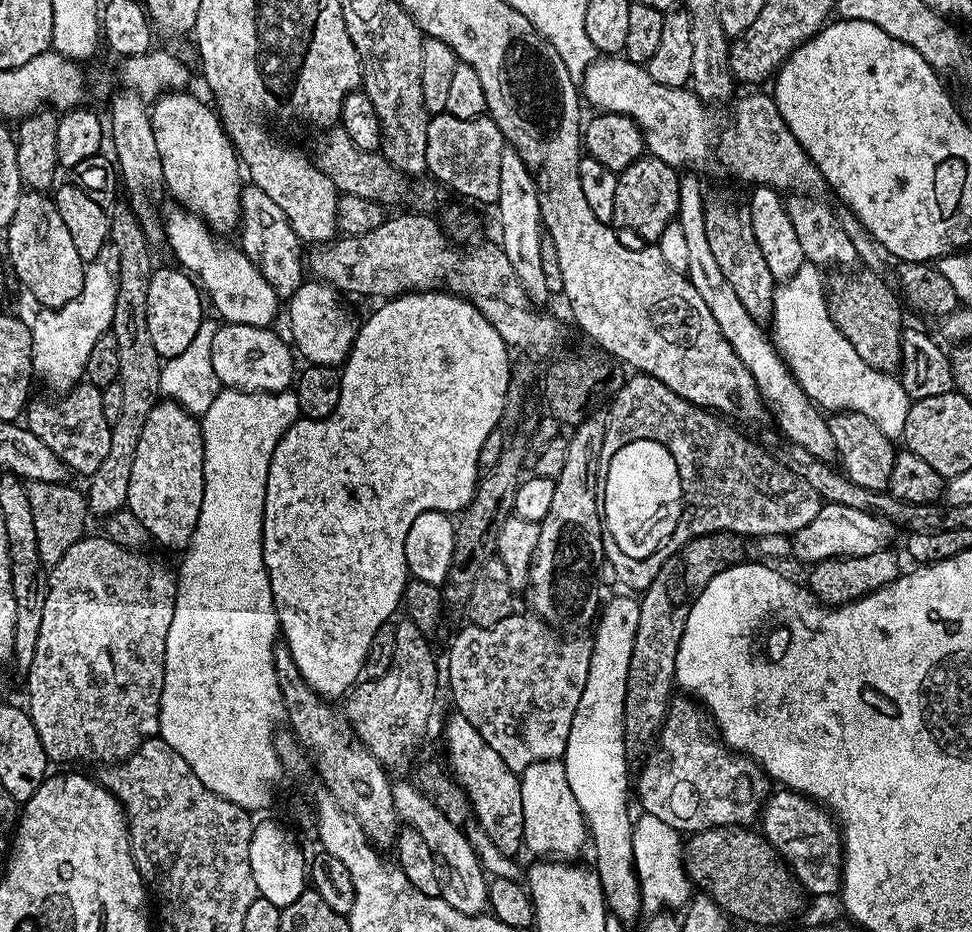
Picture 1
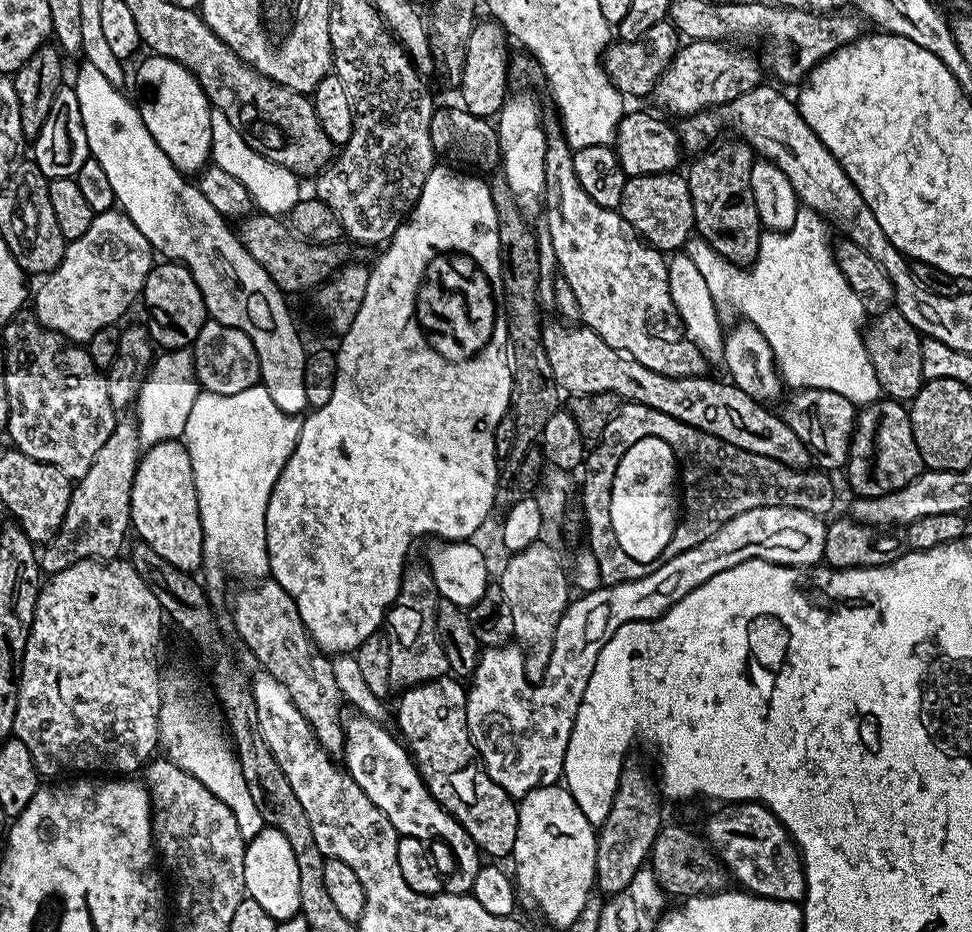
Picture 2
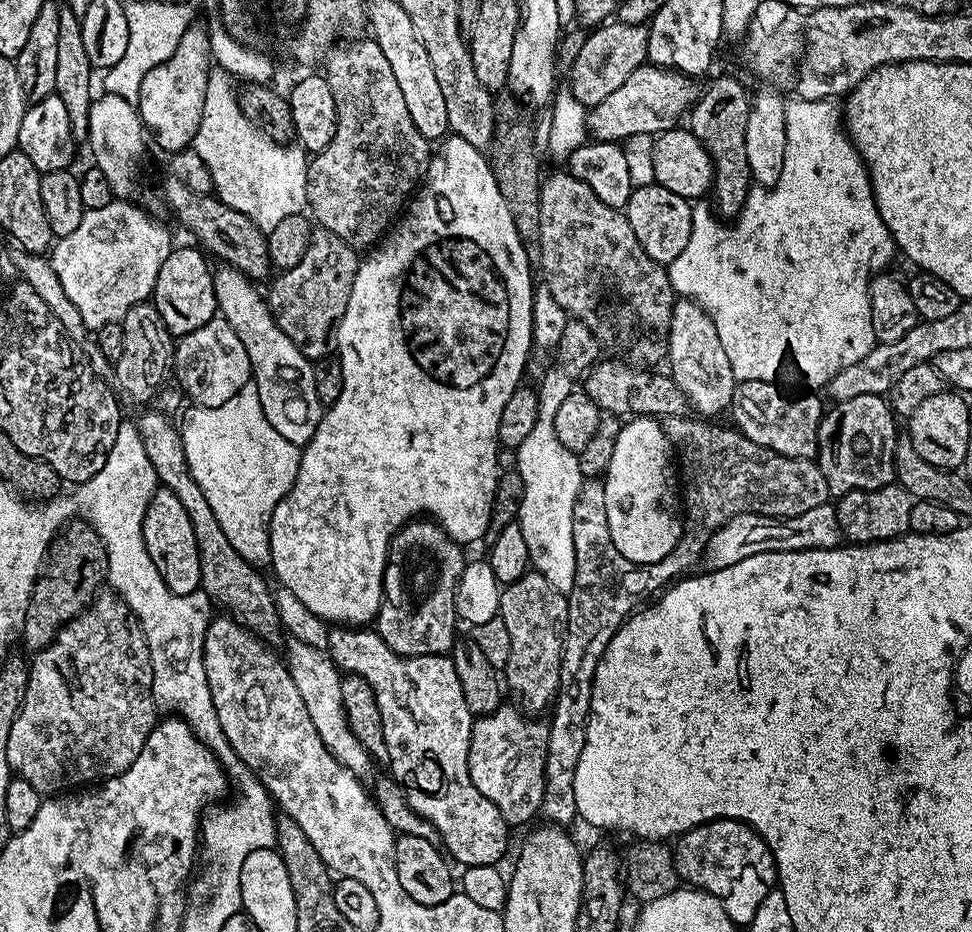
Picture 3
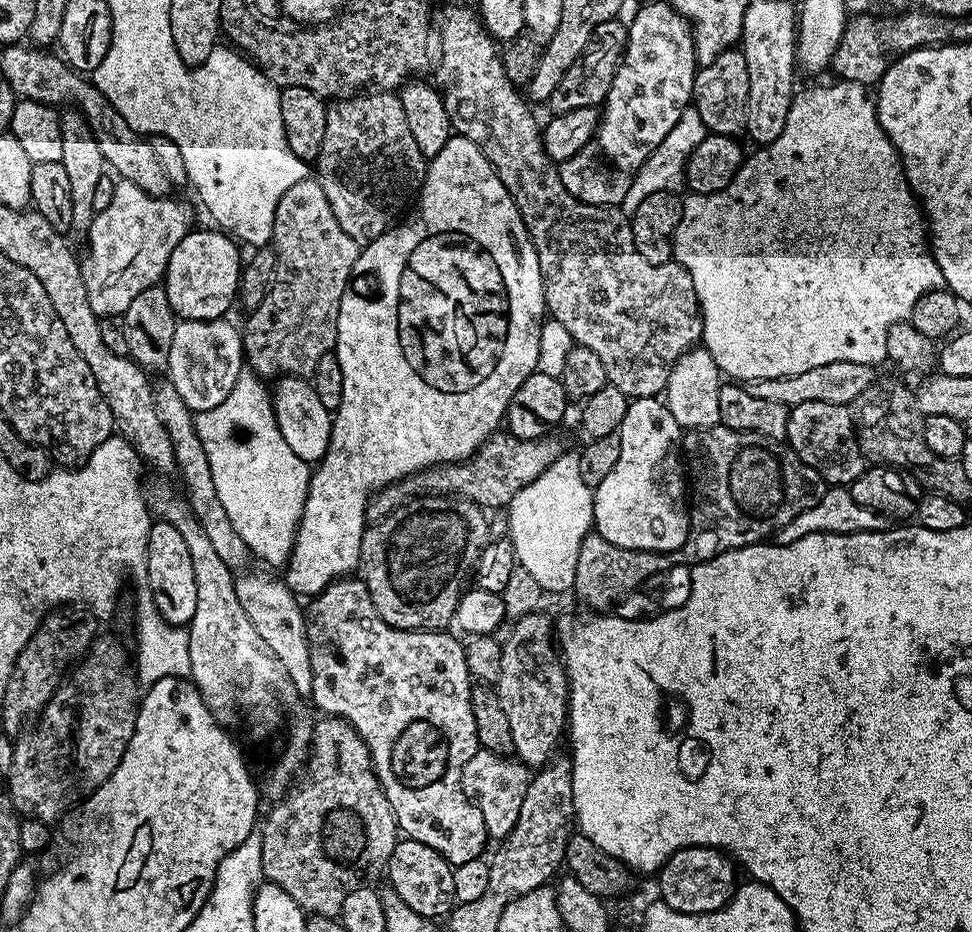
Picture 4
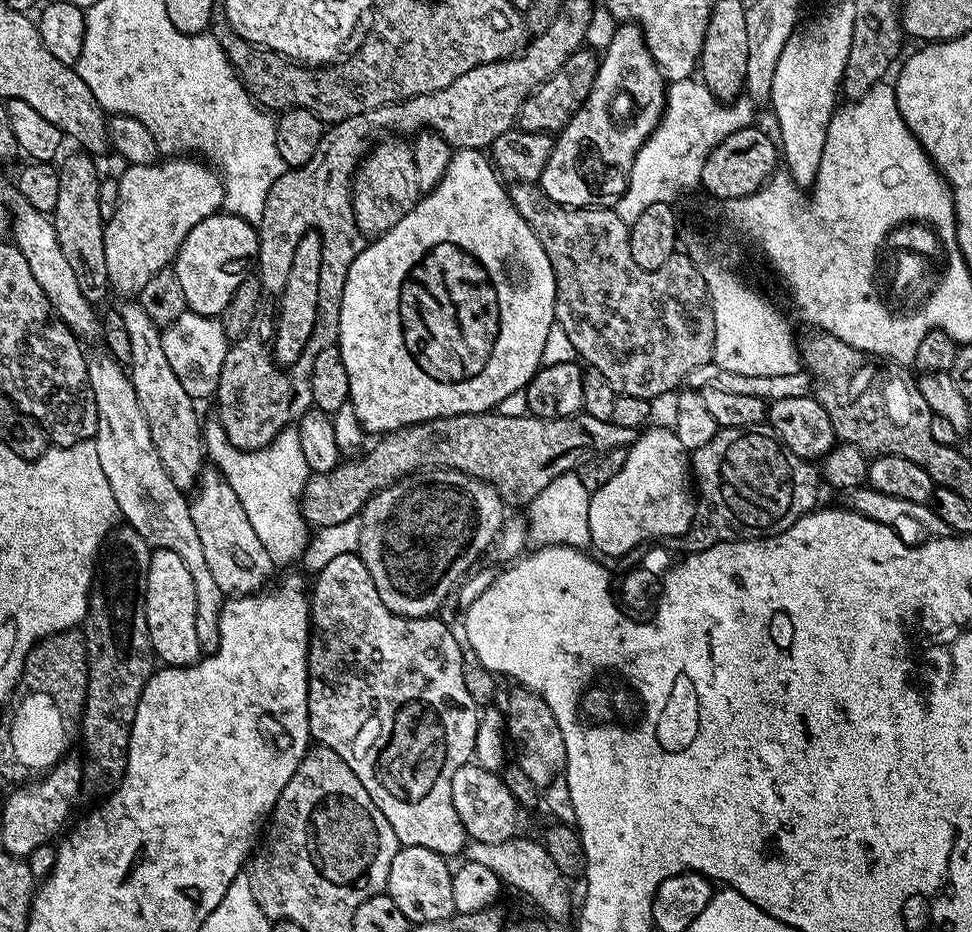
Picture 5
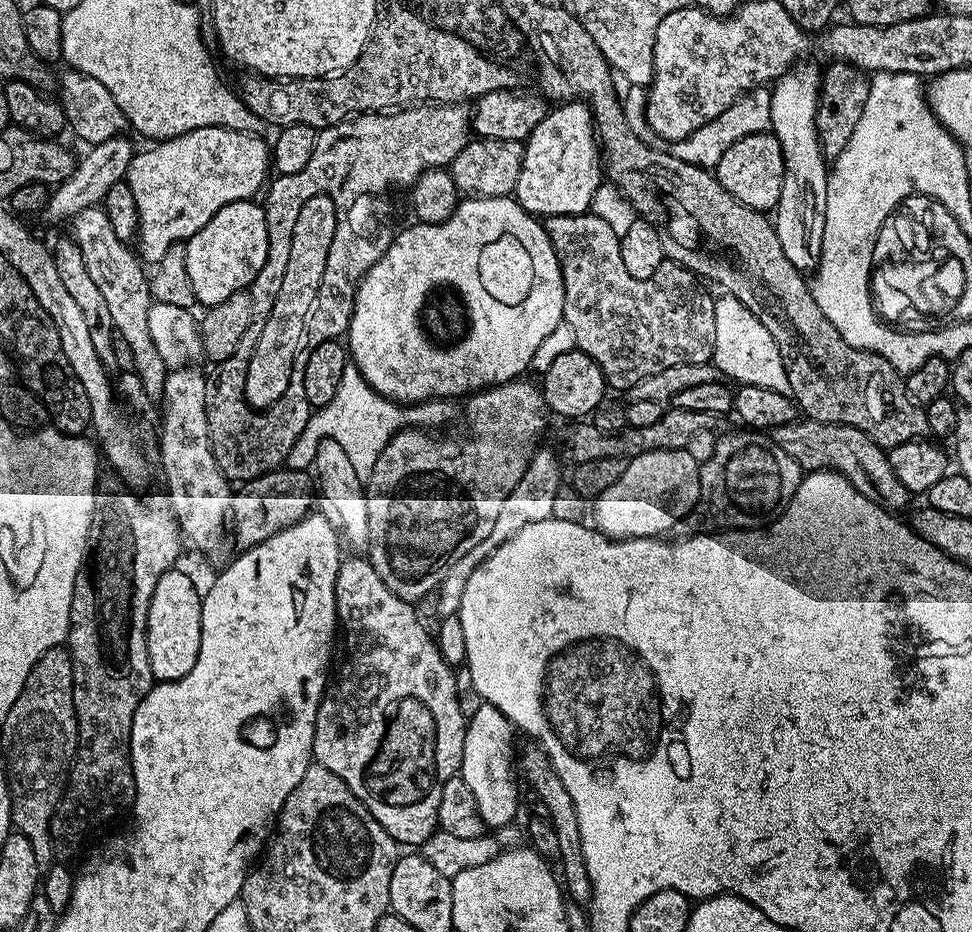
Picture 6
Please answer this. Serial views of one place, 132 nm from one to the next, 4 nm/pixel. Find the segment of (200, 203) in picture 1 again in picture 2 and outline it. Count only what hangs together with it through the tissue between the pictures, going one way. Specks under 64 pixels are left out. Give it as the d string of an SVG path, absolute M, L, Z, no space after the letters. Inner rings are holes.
M149 55L147 59L136 68L136 80L140 83L138 107L146 122L146 130L150 130L154 142L162 146L162 154L174 162L178 171L185 174L199 173L212 155L214 109L208 103L198 78L194 78L186 66L161 56Z

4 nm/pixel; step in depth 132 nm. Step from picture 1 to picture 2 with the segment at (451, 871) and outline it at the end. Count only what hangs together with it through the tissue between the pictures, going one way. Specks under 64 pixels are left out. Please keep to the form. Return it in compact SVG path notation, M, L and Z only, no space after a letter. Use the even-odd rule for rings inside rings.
M359 714L347 717L344 720L343 767L366 794L366 798L370 798L370 802L374 802L374 806L378 806L382 814L390 818L396 833L411 833L412 824L416 824L417 833L428 832L432 840L440 836L441 842L445 844L445 854L452 856L448 864L452 867L453 874L465 876L465 881L471 882L482 863L476 844L469 838L468 831L460 821L432 795L407 747L386 729L388 728L383 723L376 723Z

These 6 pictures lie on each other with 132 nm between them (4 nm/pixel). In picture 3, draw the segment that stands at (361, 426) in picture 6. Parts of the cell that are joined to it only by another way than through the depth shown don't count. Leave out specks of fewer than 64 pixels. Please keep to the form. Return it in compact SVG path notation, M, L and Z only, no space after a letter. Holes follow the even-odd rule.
M248 383L222 406L202 408L189 407L180 428L180 437L184 443L186 462L194 482L202 486L222 534L242 554L247 564L253 566L271 565L270 554L270 518L274 506L294 486L301 449L286 442L262 414L262 402L258 398L255 383Z

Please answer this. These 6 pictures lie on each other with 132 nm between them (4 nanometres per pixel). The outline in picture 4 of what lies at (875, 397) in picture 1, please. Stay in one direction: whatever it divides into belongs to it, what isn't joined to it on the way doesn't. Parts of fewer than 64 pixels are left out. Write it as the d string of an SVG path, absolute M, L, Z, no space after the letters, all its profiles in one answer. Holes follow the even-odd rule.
M837 79L836 84L828 84L825 88L808 88L797 91L792 98L790 106L790 114L786 118L786 126L782 130L782 134L772 144L766 144L757 147L756 153L749 155L743 166L738 170L738 174L734 174L734 178L730 182L730 186L726 186L722 190L718 190L709 196L689 195L683 201L684 213L678 222L678 230L672 239L672 254L675 263L681 266L690 274L690 278L694 278L694 290L698 294L698 302L700 303L700 312L704 316L704 334L702 337L703 347L707 348L714 360L720 367L721 373L725 377L731 378L736 382L753 380L754 378L786 378L790 374L802 374L806 370L814 370L814 366L826 366L826 362L862 362L873 366L880 366L888 360L888 351L886 350L886 334L890 334L890 326L905 323L911 317L914 310L914 302L918 302L918 298L922 298L928 292L932 292L935 288L945 287L942 278L942 270L938 266L938 262L932 257L930 251L930 233L926 227L926 217L922 211L922 205L919 200L912 194L912 187L908 185L907 178L904 177L904 167L900 165L900 156L896 152L896 147L890 142L890 138L882 130L882 126L878 122L878 114L876 113L876 101L873 93L865 85L858 82L850 82L849 80Z

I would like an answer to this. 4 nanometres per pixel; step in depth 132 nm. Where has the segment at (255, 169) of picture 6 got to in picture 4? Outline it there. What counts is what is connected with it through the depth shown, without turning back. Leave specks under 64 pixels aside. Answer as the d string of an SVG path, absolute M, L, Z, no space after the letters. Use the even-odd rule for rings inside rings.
M116 180L114 198L110 198L110 206L98 212L88 228L88 257L83 257L80 266L80 273L84 276L86 286L86 298L90 298L90 310L94 310L96 316L123 317L130 302L134 302L134 298L138 298L142 290L163 281L170 254L174 254L174 246L178 246L178 242L182 242L182 238L186 238L194 228L191 206L184 200L172 199L171 195L151 196L146 194L146 190L138 190L134 182Z

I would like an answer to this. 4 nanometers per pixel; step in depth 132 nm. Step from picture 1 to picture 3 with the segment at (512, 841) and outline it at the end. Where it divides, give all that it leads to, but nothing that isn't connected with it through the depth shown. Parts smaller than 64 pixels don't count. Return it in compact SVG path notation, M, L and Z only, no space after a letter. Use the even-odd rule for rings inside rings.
M336 626L329 631L328 636L327 651L333 664L341 673L361 676L370 690L374 690L388 751L386 764L392 767L391 779L403 788L409 806L432 825L435 835L440 835L439 843L443 851L453 861L456 859L460 866L473 868L487 864L499 865L508 848L510 826L502 814L498 814L498 806L494 806L490 798L483 796L472 785L468 773L468 751L474 717L466 706L466 698L462 698L462 682L458 682L454 662L447 655L397 656L390 646L386 646L386 642L382 642L380 635L368 626Z

